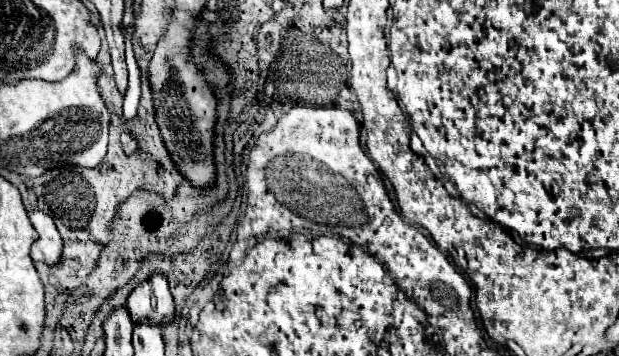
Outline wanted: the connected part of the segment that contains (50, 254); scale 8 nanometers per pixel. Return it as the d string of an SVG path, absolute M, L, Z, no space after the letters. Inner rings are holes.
M33 210L29 212L33 228L39 232L39 240L31 248L31 258L35 262L45 262L49 266L57 266L61 262L63 254L63 240L55 228L55 222L51 216Z

